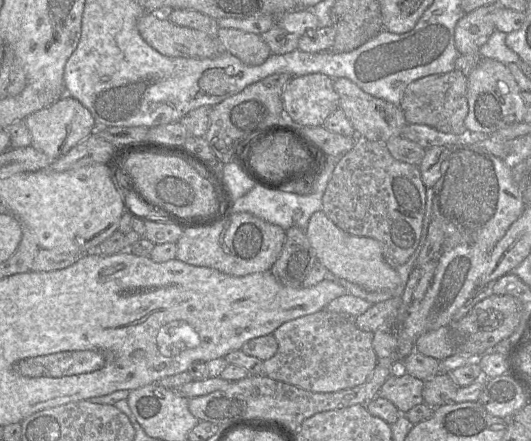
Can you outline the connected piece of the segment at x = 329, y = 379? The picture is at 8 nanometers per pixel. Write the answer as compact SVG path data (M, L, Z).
M323 309L283 323L273 335L278 342L278 350L273 357L263 361L264 375L307 391L327 393L356 387L367 380L377 365L378 359L372 345L373 333L359 329L354 318L348 314Z

